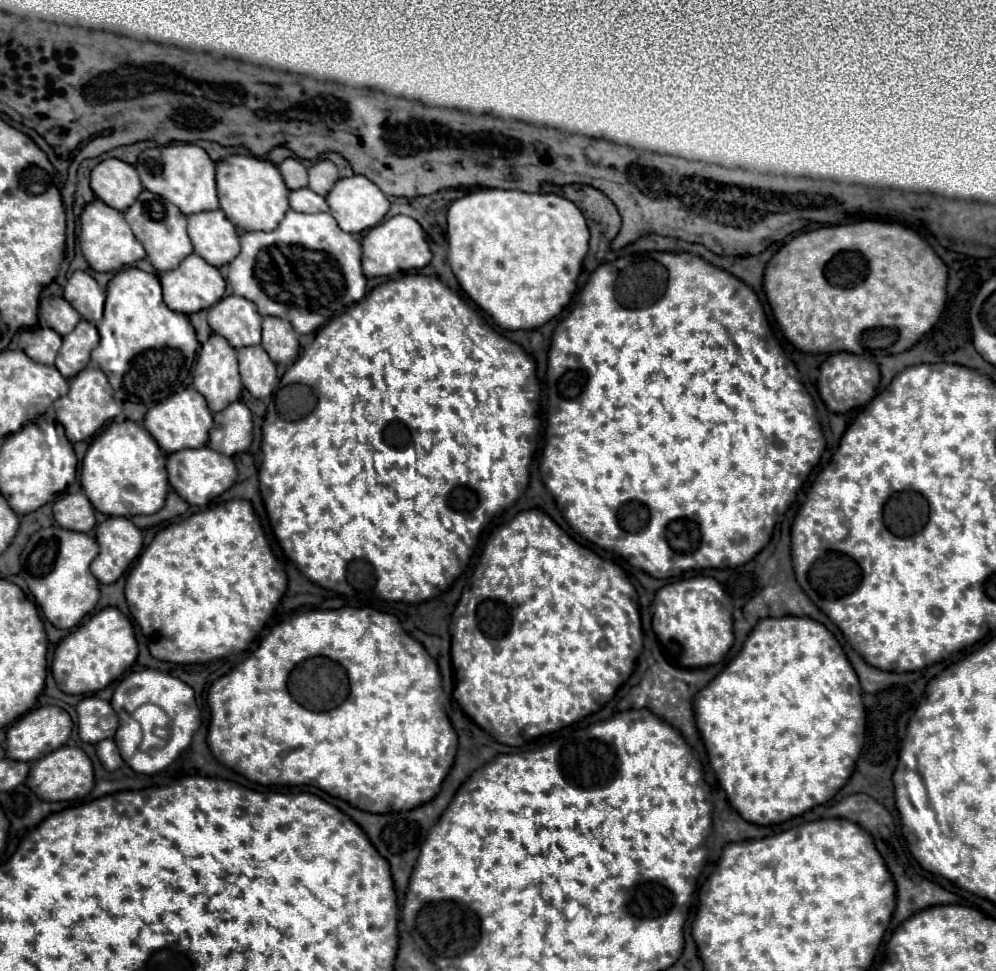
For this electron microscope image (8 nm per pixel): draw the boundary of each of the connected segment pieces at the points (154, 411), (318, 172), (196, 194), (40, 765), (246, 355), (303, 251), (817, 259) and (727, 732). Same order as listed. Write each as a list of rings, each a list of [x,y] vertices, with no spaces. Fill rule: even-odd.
[[[188,387],[188,389],[172,395],[170,399],[154,405],[146,413],[144,425],[150,431],[150,435],[156,439],[156,443],[162,447],[162,451],[174,453],[174,451],[188,449],[188,447],[204,447],[208,443],[210,427],[214,427],[214,419],[212,419],[210,409],[206,407],[206,401],[202,399],[202,395],[194,387]]]
[[[318,161],[312,165],[312,169],[308,171],[310,175],[310,183],[308,187],[312,191],[318,191],[318,195],[326,197],[328,191],[334,187],[334,183],[340,179],[338,175],[338,169],[332,161]]]
[[[172,143],[164,147],[152,147],[142,151],[134,167],[142,179],[142,185],[148,191],[160,195],[162,199],[168,199],[184,215],[218,209],[214,161],[208,157],[208,153],[202,147],[190,145],[190,143]]]
[[[60,747],[50,755],[32,763],[28,779],[28,787],[44,801],[72,801],[84,799],[94,787],[94,769],[90,757],[80,747]]]
[[[260,345],[238,349],[238,367],[240,367],[242,383],[252,397],[264,399],[272,395],[278,383],[278,373],[274,361]]]
[[[290,209],[274,231],[244,233],[240,237],[240,243],[242,251],[230,263],[228,271],[228,281],[234,293],[250,299],[258,307],[258,313],[262,317],[274,315],[290,321],[294,331],[298,333],[310,333],[318,329],[344,307],[360,301],[366,293],[366,277],[362,275],[360,267],[360,243],[350,233],[342,231],[330,213],[306,215]]]
[[[880,221],[832,225],[802,233],[768,261],[764,273],[764,293],[772,315],[796,349],[804,353],[850,351],[864,357],[876,357],[888,347],[890,355],[896,355],[916,345],[940,319],[946,303],[946,283],[948,269],[926,239],[902,225]],[[878,233],[894,233],[894,239]]]
[[[810,617],[762,619],[738,657],[698,693],[694,709],[710,765],[730,805],[756,825],[784,823],[832,799],[852,775],[864,746],[866,711],[858,677],[836,637]]]

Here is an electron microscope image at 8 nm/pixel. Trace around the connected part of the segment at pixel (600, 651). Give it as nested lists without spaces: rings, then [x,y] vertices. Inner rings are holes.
[[[530,509],[518,513],[510,523],[498,526],[493,530],[474,574],[465,585],[462,596],[453,612],[450,625],[451,657],[456,671],[456,688],[454,699],[464,709],[468,717],[474,719],[486,733],[490,733],[496,741],[512,747],[524,745],[528,739],[538,735],[554,733],[562,727],[568,727],[586,715],[594,713],[602,703],[614,697],[616,689],[632,675],[640,649],[643,648],[643,632],[638,609],[636,590],[626,573],[612,561],[602,559],[588,547],[576,543],[568,533],[564,533],[544,511]]]

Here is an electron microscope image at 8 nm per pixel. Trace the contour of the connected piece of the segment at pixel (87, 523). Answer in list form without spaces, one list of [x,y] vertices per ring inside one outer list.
[[[82,491],[68,493],[54,503],[54,519],[60,527],[70,531],[90,531],[94,527],[94,507]]]

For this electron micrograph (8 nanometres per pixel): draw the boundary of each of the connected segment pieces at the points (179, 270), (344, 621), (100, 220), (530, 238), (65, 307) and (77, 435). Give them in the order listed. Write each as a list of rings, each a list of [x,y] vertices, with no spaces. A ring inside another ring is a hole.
[[[192,253],[188,255],[174,271],[166,271],[166,273],[158,273],[160,283],[162,283],[162,291],[164,291],[164,303],[178,313],[190,315],[202,309],[212,307],[214,303],[218,303],[224,295],[226,283],[220,275],[220,271],[216,267],[212,267],[210,263],[206,263],[200,255]]]
[[[342,607],[332,611],[304,611],[296,613],[286,620],[276,624],[262,639],[260,647],[238,666],[232,669],[228,675],[220,677],[208,691],[208,705],[210,705],[210,729],[208,729],[208,745],[214,757],[230,767],[232,771],[248,777],[250,781],[256,781],[260,785],[312,785],[320,787],[322,791],[330,793],[332,797],[340,797],[348,801],[350,805],[368,811],[368,813],[390,813],[390,811],[410,811],[414,807],[420,807],[428,801],[432,801],[442,781],[446,779],[458,747],[456,731],[450,723],[446,713],[447,697],[442,689],[442,677],[438,671],[436,661],[428,655],[428,651],[422,647],[422,643],[414,641],[400,625],[400,621],[390,615],[376,611],[372,607]],[[342,691],[348,691],[348,697],[342,705],[334,709],[334,699],[342,699]]]
[[[94,199],[92,203],[88,203],[80,215],[80,249],[88,265],[100,273],[116,271],[124,265],[132,265],[134,261],[140,261],[146,257],[144,247],[134,237],[130,225],[124,219],[124,213],[112,209],[100,199]]]
[[[478,189],[472,191],[460,199],[456,199],[447,211],[447,241],[448,241],[448,261],[450,267],[460,283],[460,287],[470,295],[470,299],[482,309],[486,311],[502,329],[538,329],[544,323],[548,323],[552,317],[560,315],[562,309],[567,307],[571,302],[572,296],[576,291],[576,279],[580,275],[580,267],[582,267],[582,259],[588,251],[588,227],[586,227],[586,219],[582,217],[580,209],[554,193],[524,193],[524,191],[506,191],[506,189]]]
[[[50,297],[40,301],[40,313],[50,329],[60,333],[62,337],[68,335],[76,323],[80,321],[80,313],[64,299],[64,297]]]
[[[86,367],[76,377],[70,379],[70,391],[62,399],[54,401],[56,417],[66,429],[66,437],[76,443],[92,437],[106,421],[114,419],[122,410],[122,402],[114,399],[112,387],[106,379],[106,375],[98,367]]]

